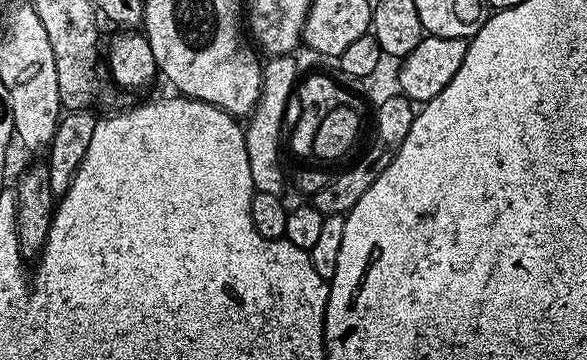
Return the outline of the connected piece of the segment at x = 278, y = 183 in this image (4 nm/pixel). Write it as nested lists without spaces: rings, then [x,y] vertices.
[[[295,55],[271,57],[261,69],[260,96],[244,126],[244,141],[250,163],[250,176],[255,191],[281,197],[286,188],[286,172],[280,164],[280,140],[286,104],[294,94],[300,78]]]

